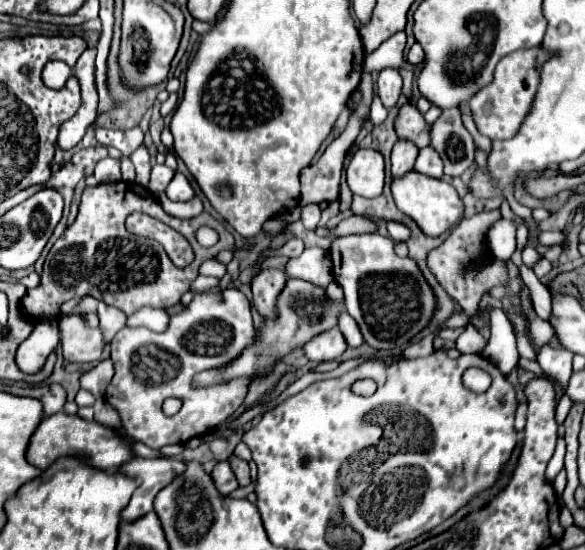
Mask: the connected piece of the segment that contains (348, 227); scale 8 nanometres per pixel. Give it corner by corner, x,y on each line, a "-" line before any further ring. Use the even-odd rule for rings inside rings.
356,214
340,220
334,228
326,228
326,226
316,228
318,236
348,236
348,234
364,234
364,232
378,232
378,224
372,218
356,216

